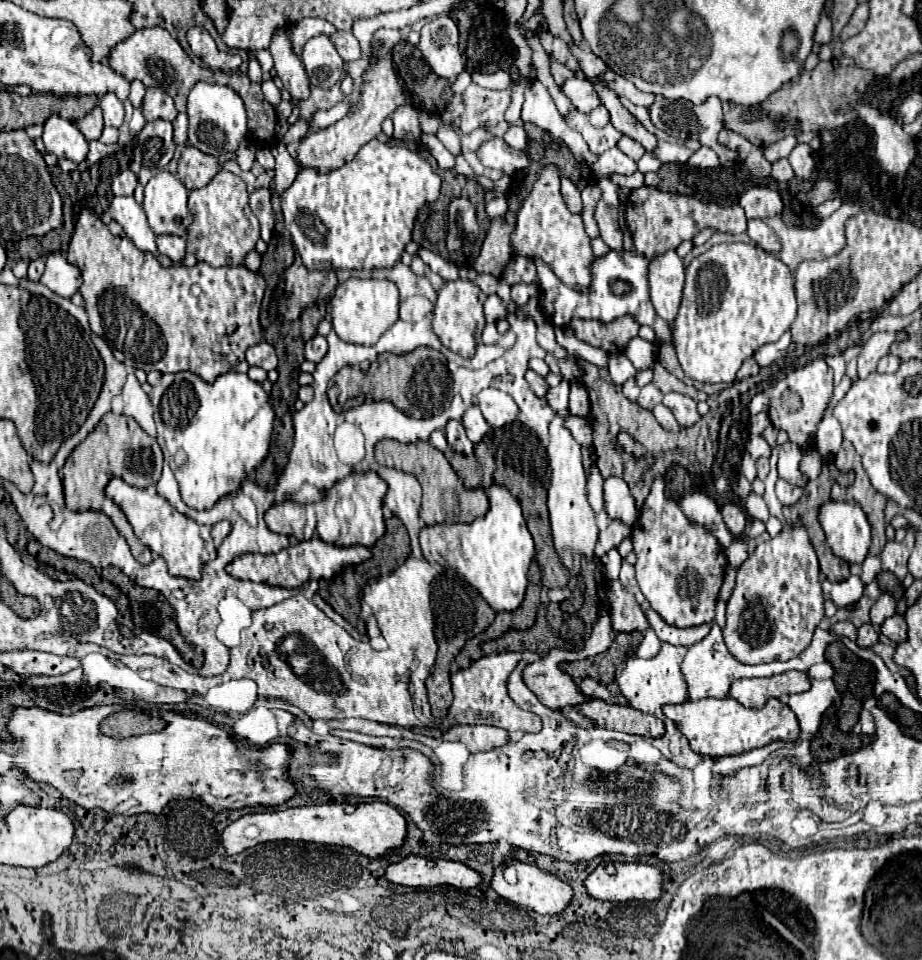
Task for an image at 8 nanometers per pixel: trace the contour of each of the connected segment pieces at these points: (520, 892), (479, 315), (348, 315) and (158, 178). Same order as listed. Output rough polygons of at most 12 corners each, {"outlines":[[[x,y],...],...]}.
{"outlines":[[[515,860],[517,884],[503,866],[491,888],[505,900],[539,914],[559,914],[573,890],[535,864]],[[445,282],[433,310],[439,340],[475,356],[483,329],[483,290]],[[349,278],[331,298],[343,342],[373,346],[399,318],[389,280]],[[167,170],[145,186],[151,230],[185,238],[189,190]]]}

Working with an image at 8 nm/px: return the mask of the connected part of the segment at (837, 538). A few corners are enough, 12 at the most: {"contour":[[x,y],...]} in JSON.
{"contour":[[829,500],[819,524],[833,554],[861,564],[871,528],[857,504]]}

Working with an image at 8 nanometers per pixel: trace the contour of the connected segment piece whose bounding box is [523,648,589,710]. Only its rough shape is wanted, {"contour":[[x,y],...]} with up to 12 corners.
{"contour":[[555,648],[529,664],[523,680],[545,706],[561,710],[589,700],[559,670],[571,652]]}

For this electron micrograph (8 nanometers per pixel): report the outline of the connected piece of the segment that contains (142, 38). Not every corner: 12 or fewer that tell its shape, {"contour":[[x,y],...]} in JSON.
{"contour":[[163,28],[117,44],[109,66],[163,88],[179,112],[199,82],[217,82]]}

